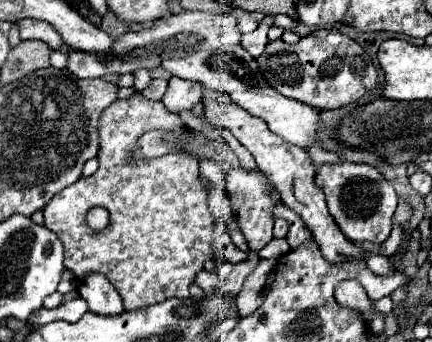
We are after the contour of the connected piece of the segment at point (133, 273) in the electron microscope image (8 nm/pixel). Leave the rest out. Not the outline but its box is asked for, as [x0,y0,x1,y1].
[44,95,214,311]

